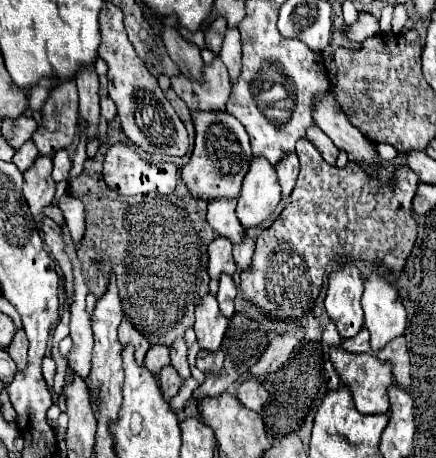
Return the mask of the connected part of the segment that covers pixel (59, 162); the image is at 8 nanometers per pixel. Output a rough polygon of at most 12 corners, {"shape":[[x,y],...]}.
{"shape":[[66,150],[56,152],[52,178],[56,182],[68,180],[72,160]]}

